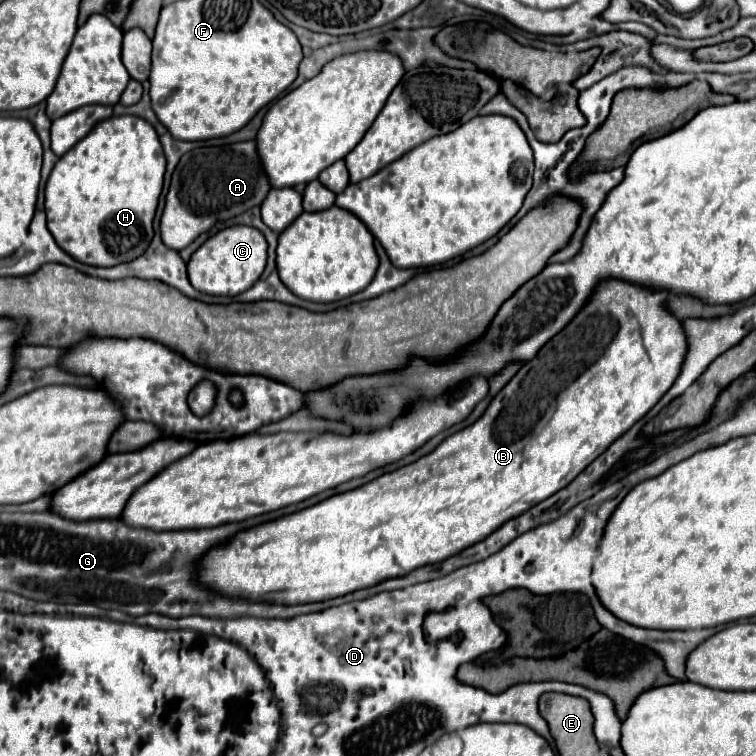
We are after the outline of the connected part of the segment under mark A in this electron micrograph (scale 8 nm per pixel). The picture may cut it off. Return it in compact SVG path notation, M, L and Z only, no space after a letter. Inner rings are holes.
M254 140L228 146L202 146L186 152L172 174L172 184L166 196L160 222L162 242L174 250L182 250L214 224L260 206L270 188L272 186L262 168Z

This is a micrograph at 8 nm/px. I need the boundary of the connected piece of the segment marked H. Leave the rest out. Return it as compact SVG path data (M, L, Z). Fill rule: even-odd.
M112 116L104 122L100 122L86 138L82 138L72 150L68 150L64 156L60 156L60 160L54 166L54 172L50 174L48 182L46 182L46 218L48 218L48 230L52 232L56 244L70 254L74 260L82 262L82 264L90 264L90 266L118 266L124 262L132 262L138 256L142 256L148 248L148 244L152 242L154 236L154 228L152 228L152 220L158 208L158 198L162 192L162 182L164 182L164 170L166 170L166 158L158 140L156 130L144 122L138 116Z

